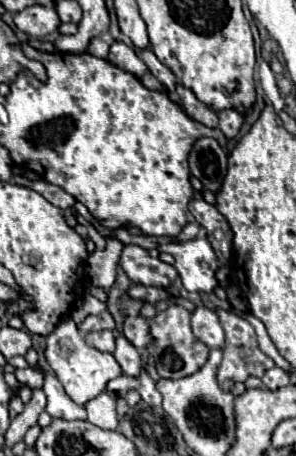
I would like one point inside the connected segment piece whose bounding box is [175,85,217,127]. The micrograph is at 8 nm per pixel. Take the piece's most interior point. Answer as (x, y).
(199, 111)

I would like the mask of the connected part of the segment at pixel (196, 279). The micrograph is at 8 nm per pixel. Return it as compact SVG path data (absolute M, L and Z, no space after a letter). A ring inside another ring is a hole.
M197 237L185 243L169 242L157 247L157 250L168 252L175 257L175 269L187 291L211 293L217 287L215 271L217 257L205 237Z

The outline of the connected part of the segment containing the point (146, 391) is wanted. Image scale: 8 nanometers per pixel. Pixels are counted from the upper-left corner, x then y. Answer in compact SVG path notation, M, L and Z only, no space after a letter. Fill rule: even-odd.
M141 373L139 379L141 379L141 387L139 387L139 395L141 395L141 399L143 399L147 405L159 407L159 405L161 405L161 393L157 393L155 381L153 381L147 373Z

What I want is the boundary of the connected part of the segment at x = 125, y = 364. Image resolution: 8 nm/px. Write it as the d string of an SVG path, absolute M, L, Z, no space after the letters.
M119 335L115 339L115 351L113 357L117 359L117 363L121 365L125 375L137 377L141 373L141 353L137 347L133 347L123 335Z

